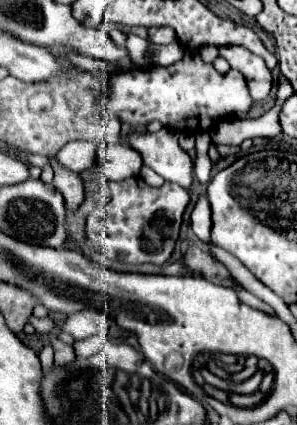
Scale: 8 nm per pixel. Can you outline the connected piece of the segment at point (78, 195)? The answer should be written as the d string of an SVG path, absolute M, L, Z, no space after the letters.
M51 158L51 166L55 170L55 180L53 186L63 194L65 204L69 210L77 210L83 200L85 200L85 192L83 192L83 182L79 178L79 174L65 170L63 166L59 166L59 162L55 158Z

